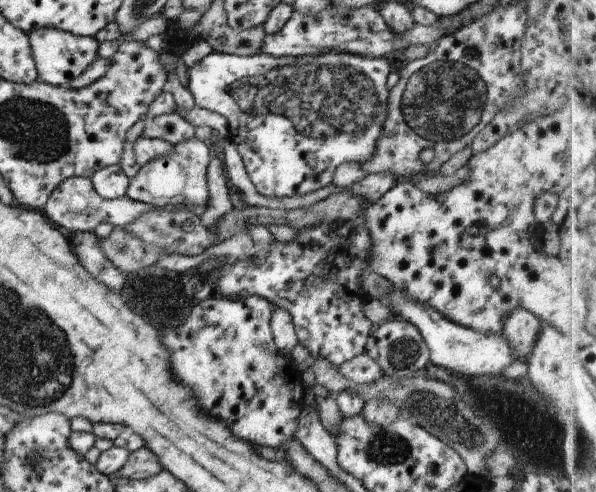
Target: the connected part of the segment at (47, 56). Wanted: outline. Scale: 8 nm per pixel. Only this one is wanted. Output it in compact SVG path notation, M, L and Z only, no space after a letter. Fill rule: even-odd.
M35 27L28 32L28 43L38 80L53 86L71 88L73 77L79 76L97 58L99 43L94 37L80 37L55 27Z

